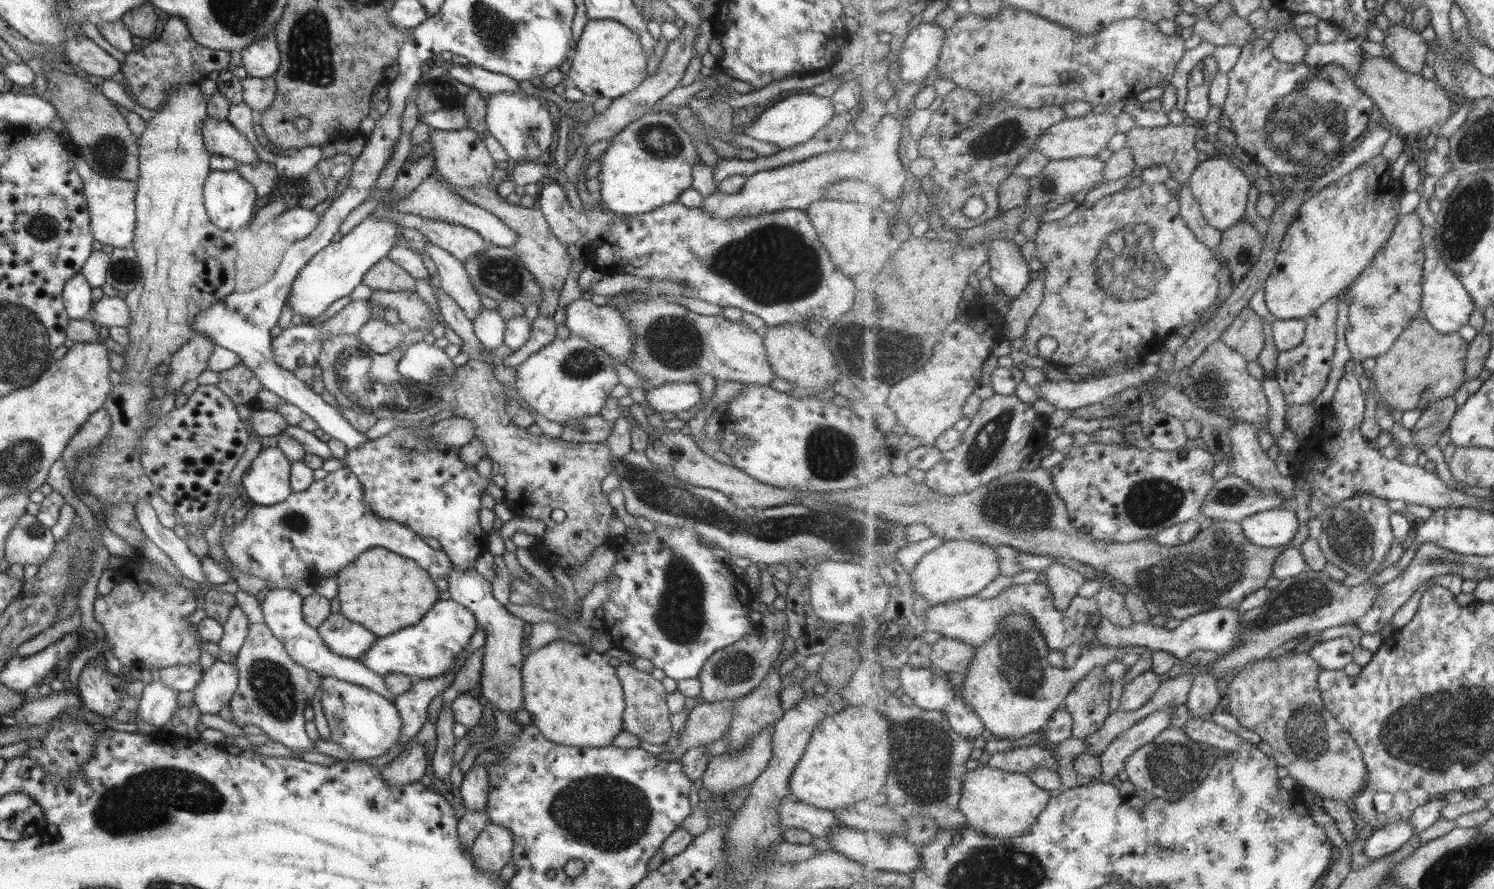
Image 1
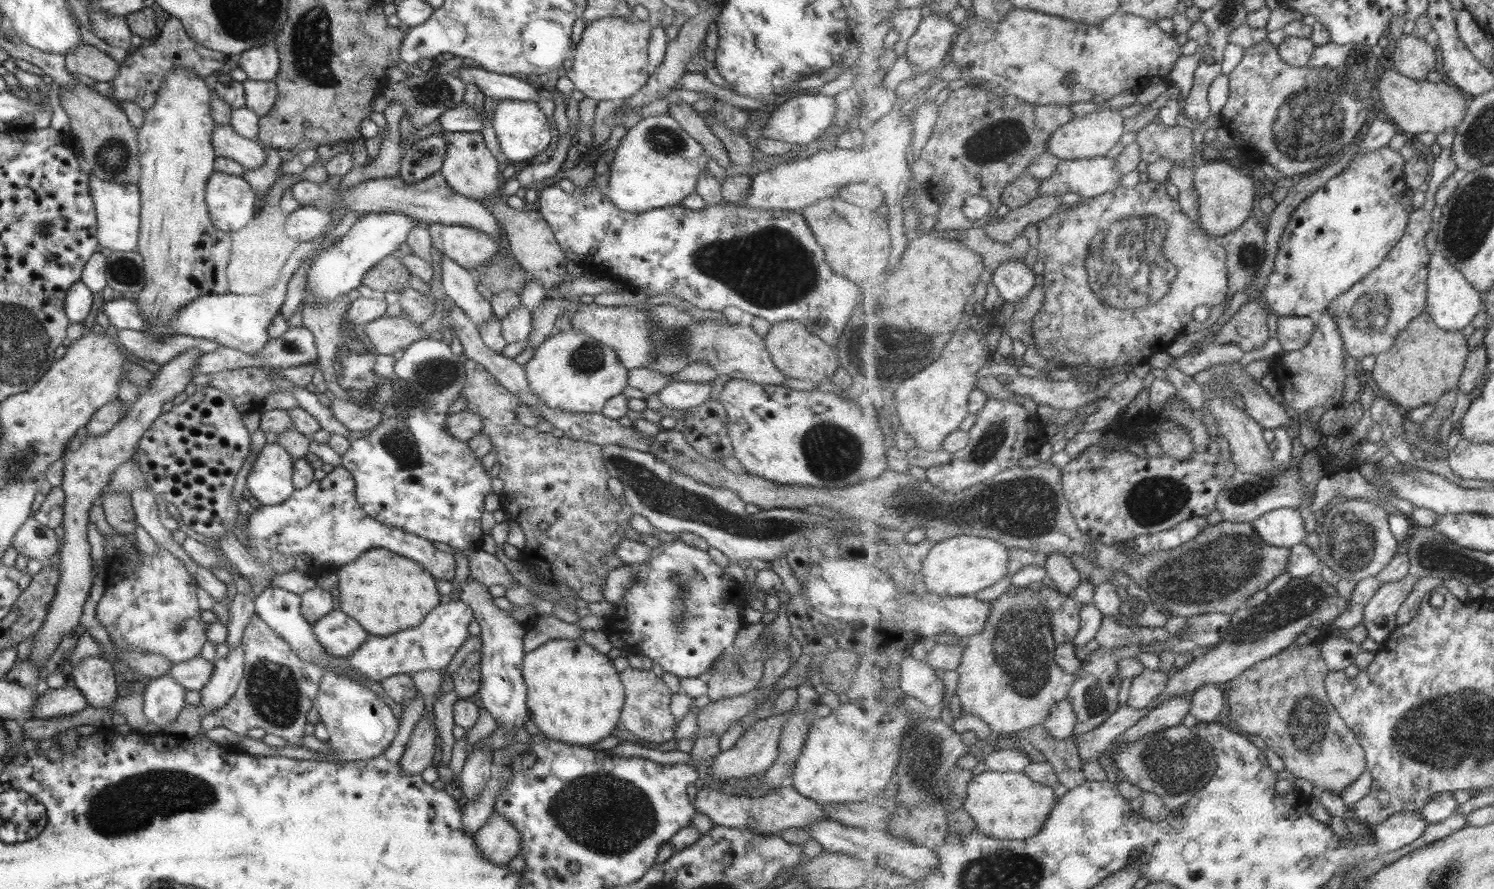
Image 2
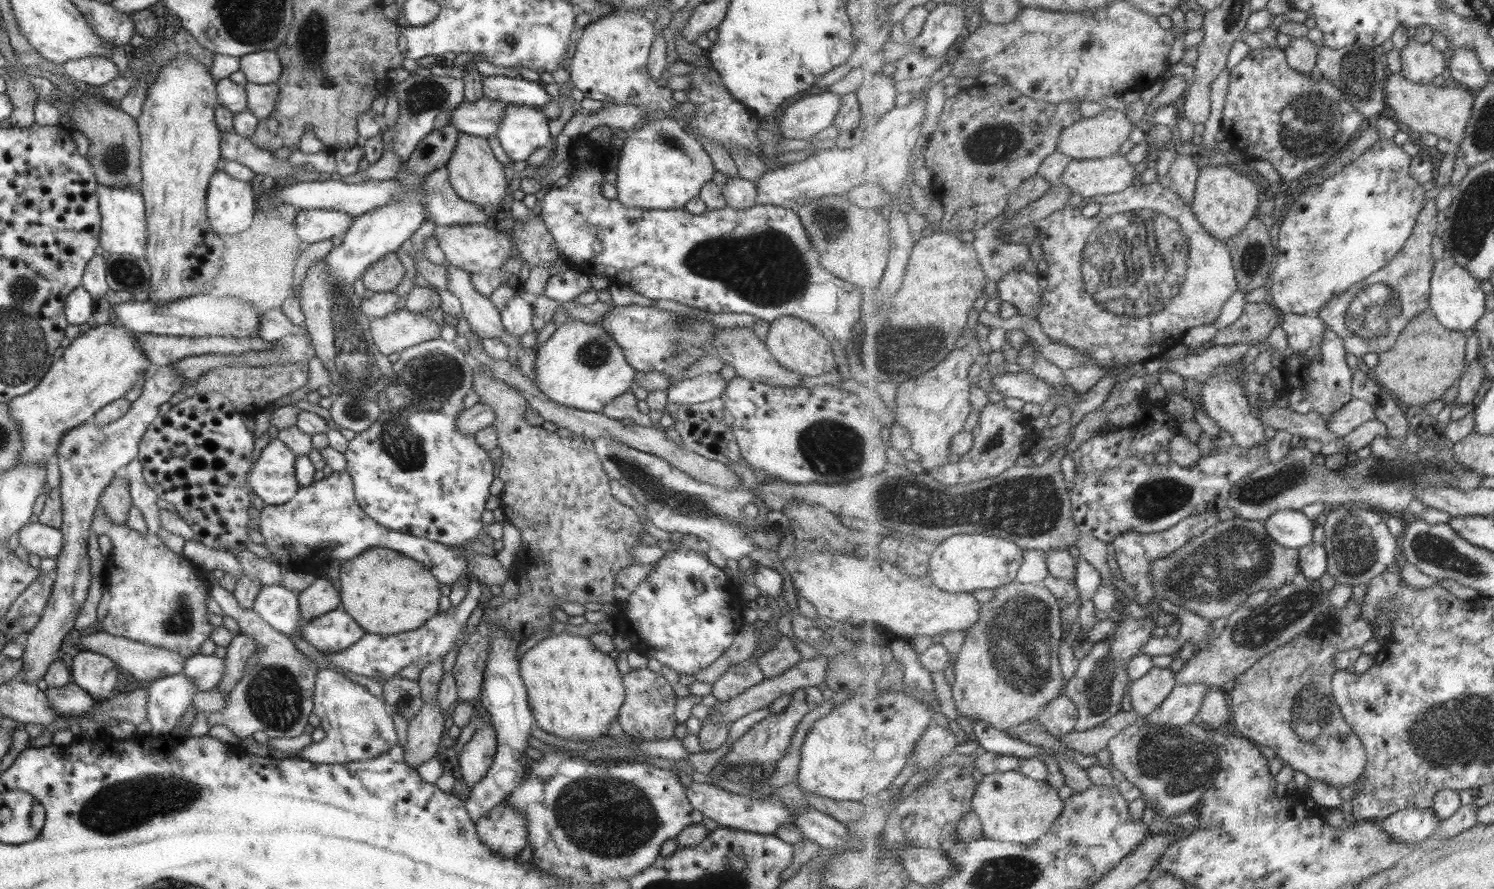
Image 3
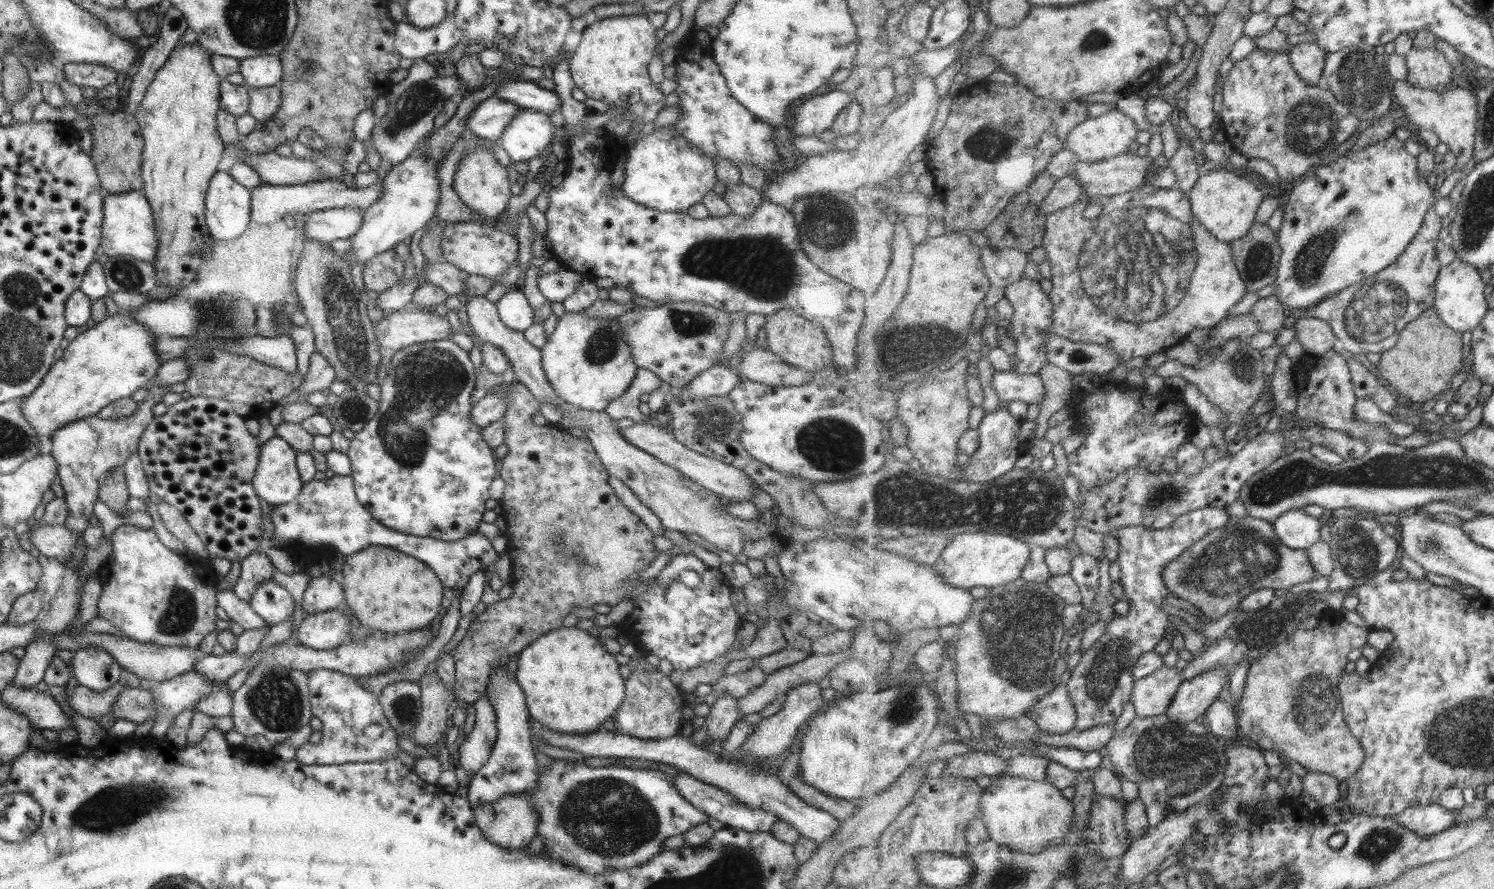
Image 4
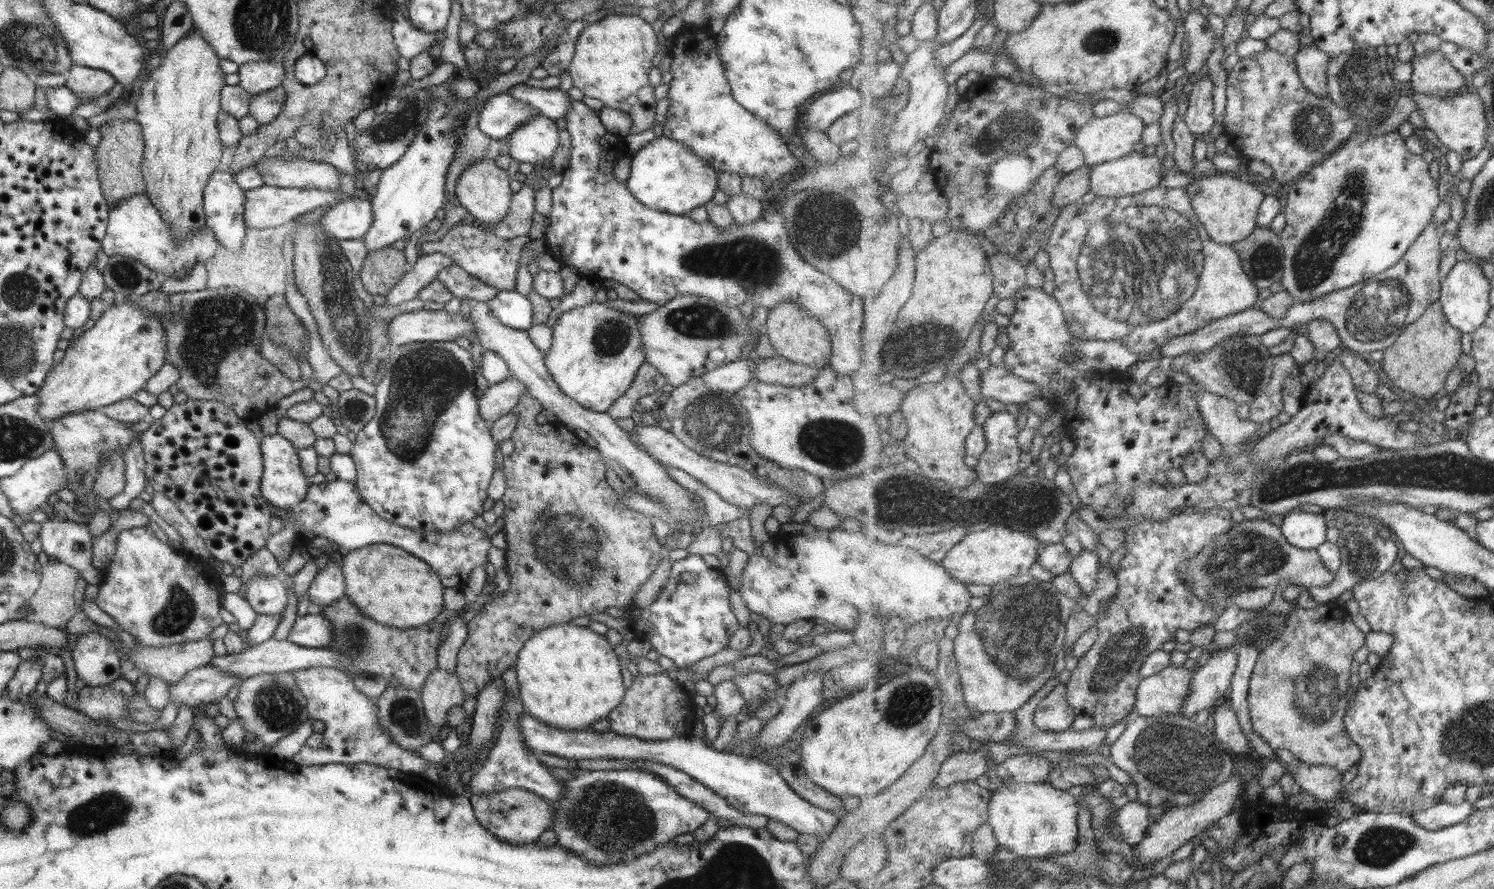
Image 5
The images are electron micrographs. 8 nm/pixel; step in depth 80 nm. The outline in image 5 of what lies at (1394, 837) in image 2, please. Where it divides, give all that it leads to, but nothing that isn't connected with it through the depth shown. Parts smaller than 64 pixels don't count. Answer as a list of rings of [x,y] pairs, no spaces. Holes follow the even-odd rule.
[[[1443,802],[1428,810],[1415,812],[1411,816],[1421,824],[1421,827],[1437,831],[1464,822],[1473,812],[1475,812],[1473,803],[1449,804]]]

